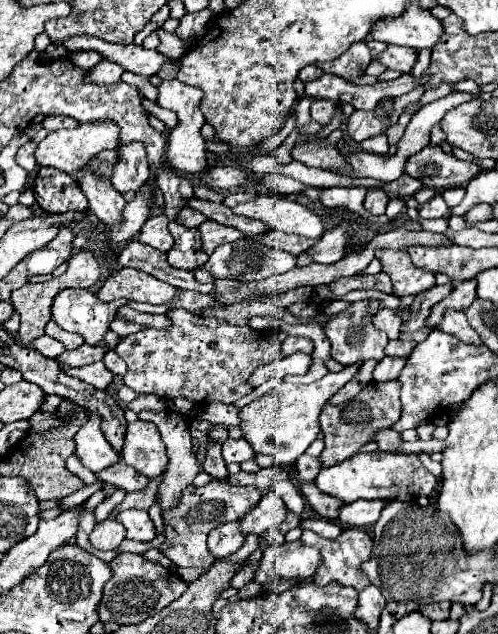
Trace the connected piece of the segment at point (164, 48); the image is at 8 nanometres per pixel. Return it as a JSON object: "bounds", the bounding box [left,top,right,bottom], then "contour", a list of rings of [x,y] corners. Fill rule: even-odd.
{"bounds":[158,29,186,59],"contour":[[[158,29],[158,37],[160,37],[160,45],[158,45],[158,51],[160,53],[164,53],[164,55],[168,55],[170,59],[178,59],[180,55],[184,55],[186,53],[186,43],[184,41],[180,41],[178,37],[176,37],[176,33],[166,33],[164,29]]]}

